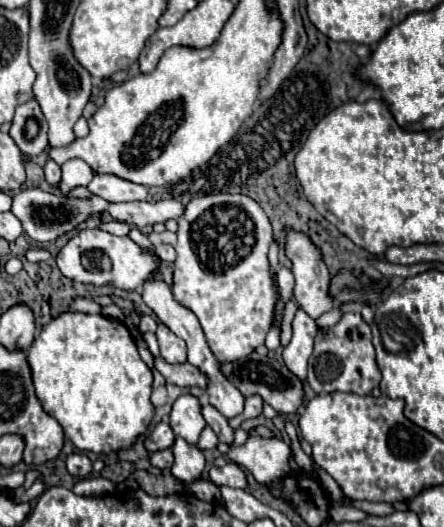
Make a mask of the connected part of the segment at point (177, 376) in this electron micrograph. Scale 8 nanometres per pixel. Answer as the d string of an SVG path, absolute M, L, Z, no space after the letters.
M157 356L153 360L153 366L165 376L165 380L169 384L207 388L207 378L195 366L191 366L189 362L183 362L183 364L167 364L161 356Z

